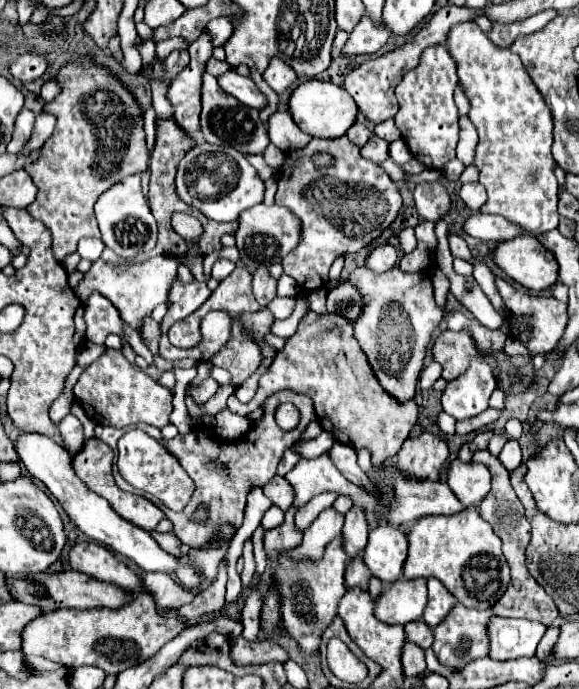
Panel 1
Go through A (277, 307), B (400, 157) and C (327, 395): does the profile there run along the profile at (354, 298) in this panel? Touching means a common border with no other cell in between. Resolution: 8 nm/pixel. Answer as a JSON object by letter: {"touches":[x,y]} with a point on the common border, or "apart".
{"A":"apart","B":"apart","C":{"touches":[341,316]}}

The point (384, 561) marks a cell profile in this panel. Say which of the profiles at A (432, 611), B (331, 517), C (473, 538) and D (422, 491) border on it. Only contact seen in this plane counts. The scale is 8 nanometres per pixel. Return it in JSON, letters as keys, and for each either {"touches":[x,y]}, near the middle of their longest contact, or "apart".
{"A":"apart","B":"apart","C":{"touches":[406,554]},"D":{"touches":[389,524]}}

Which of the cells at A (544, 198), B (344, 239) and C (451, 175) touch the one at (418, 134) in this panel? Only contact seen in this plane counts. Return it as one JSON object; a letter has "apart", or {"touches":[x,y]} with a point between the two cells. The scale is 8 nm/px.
{"A":{"touches":[454,63]},"B":"apart","C":{"touches":[448,162]}}

